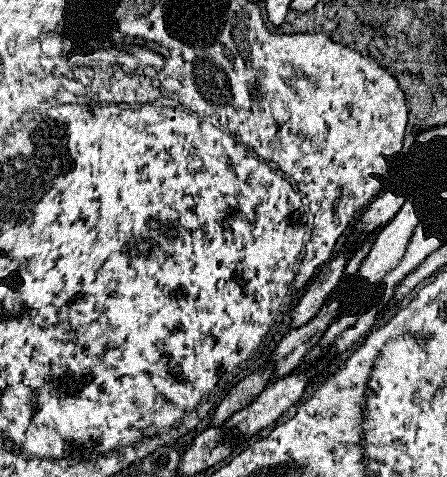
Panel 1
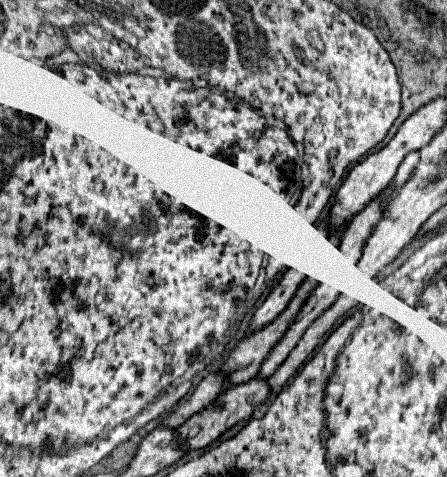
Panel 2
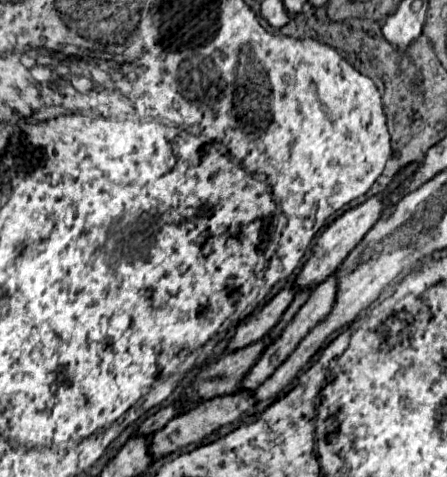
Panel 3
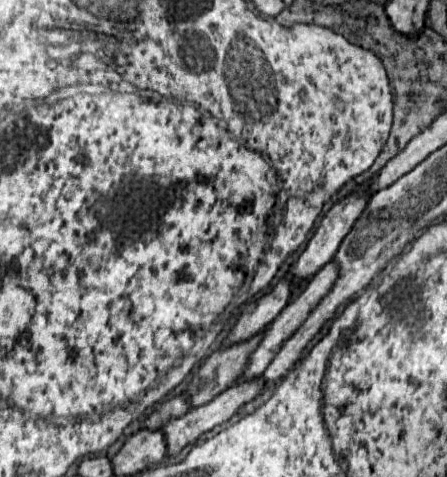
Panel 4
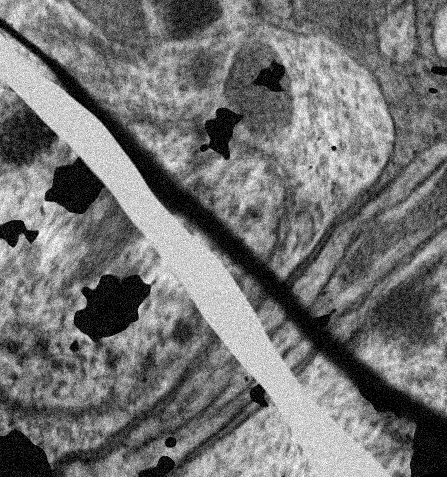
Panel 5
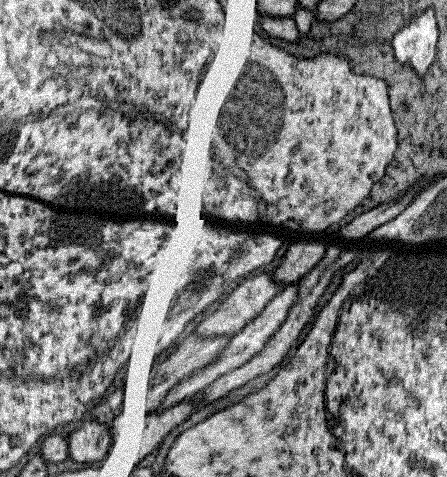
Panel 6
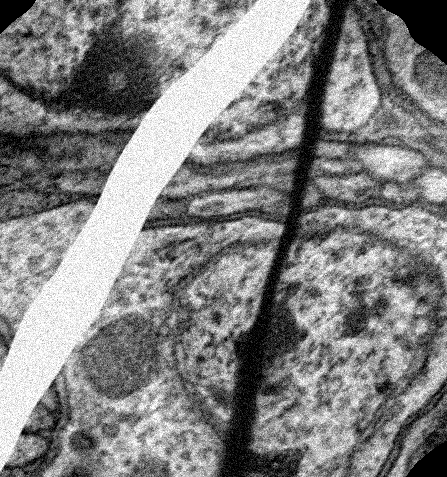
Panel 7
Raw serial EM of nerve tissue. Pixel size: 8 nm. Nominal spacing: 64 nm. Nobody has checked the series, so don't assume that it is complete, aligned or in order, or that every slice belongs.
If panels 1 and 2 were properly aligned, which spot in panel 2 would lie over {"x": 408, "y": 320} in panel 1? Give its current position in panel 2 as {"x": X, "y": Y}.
{"x": 394, "y": 288}

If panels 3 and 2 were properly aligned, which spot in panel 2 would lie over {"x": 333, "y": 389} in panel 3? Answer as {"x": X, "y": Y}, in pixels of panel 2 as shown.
{"x": 336, "y": 379}

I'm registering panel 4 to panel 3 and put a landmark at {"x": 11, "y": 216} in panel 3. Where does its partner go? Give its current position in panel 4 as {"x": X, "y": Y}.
{"x": 13, "y": 192}

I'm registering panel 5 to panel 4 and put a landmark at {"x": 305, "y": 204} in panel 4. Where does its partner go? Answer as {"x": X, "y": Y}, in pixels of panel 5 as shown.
{"x": 318, "y": 211}

